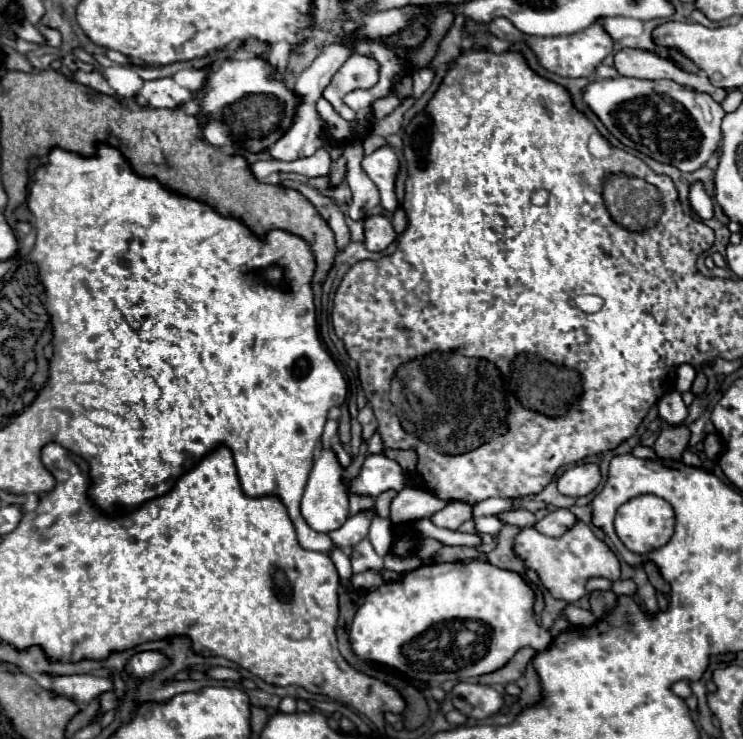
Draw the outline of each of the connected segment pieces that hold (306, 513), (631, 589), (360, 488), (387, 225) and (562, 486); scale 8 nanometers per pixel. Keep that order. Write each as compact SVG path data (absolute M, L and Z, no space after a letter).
M329 420L325 424L325 432L321 436L321 450L319 450L319 458L315 458L309 480L307 480L307 488L301 500L301 514L305 518L305 522L317 530L317 532L331 532L335 528L339 528L347 516L349 516L349 498L347 498L347 488L343 482L343 466L337 460L337 454L331 448L331 438L337 434L339 426L337 420Z
M631 579L615 580L611 590L613 590L617 596L635 596L637 586L635 586L635 582L633 582Z
M385 454L367 456L361 474L351 482L351 490L367 496L377 496L385 490L401 490L405 486L405 476L401 466L387 458Z
M369 216L369 218L365 218L365 246L367 246L367 250L381 252L395 238L397 238L397 232L395 232L393 224L385 216Z
M577 464L559 476L557 486L561 494L577 498L593 492L599 486L599 482L601 482L601 472L597 464Z

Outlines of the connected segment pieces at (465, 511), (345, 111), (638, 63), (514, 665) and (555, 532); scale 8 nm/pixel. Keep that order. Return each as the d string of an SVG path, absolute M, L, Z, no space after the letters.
M449 502L443 510L431 516L431 522L441 528L457 530L469 518L471 518L471 506L467 506L465 502Z
M365 54L351 56L335 72L335 76L331 78L331 84L325 88L325 100L329 100L345 120L353 120L355 112L343 102L343 96L357 88L363 88L363 90L373 88L379 82L379 70L381 70L381 64L373 56L365 56Z
M639 48L619 50L615 54L615 68L621 76L629 76L629 78L647 78L647 80L669 78L673 82L679 82L681 86L709 94L715 102L723 102L727 96L727 90L713 86L703 72L691 74L679 68L673 60L661 58L659 54L649 50L639 50Z
M527 648L527 650L519 650L519 654L515 654L515 658L511 658L511 662L507 666L503 666L501 670L495 670L491 674L483 674L479 676L479 684L487 684L487 686L493 686L493 684L509 684L509 682L517 682L523 674L525 674L525 668L529 664L529 660L533 658L535 650Z
M555 508L535 524L535 530L539 530L545 536L563 536L575 522L577 516L571 514L571 510Z

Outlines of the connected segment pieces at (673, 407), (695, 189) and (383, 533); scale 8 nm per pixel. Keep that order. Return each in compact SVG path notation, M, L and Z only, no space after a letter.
M677 390L669 392L659 400L659 416L667 420L669 424L681 424L687 416L687 406L681 400L681 394Z
M693 184L691 186L691 192L689 192L689 202L693 206L693 210L703 218L703 220L709 220L713 218L713 200L707 196L703 184Z
M373 518L373 522L371 522L371 528L369 528L369 540L371 540L373 548L385 548L385 552L389 552L391 544L393 544L391 520Z

